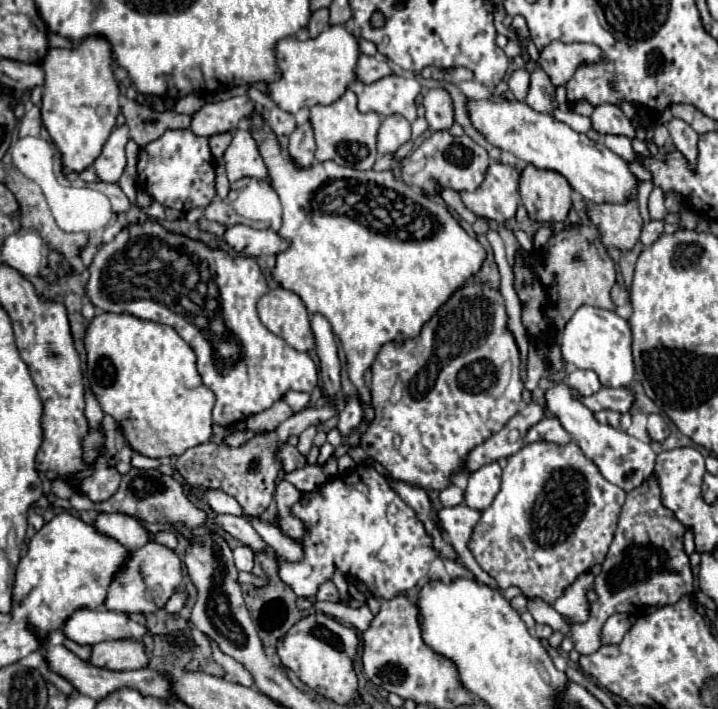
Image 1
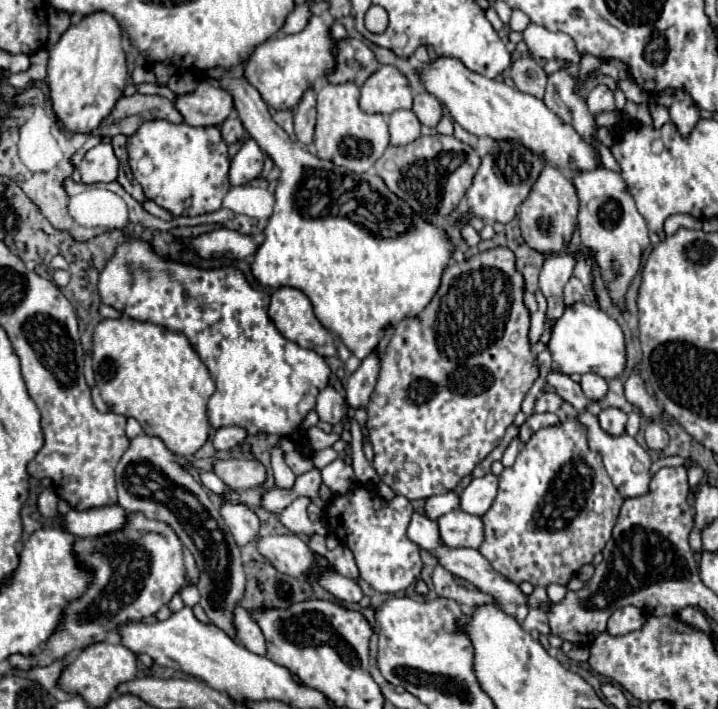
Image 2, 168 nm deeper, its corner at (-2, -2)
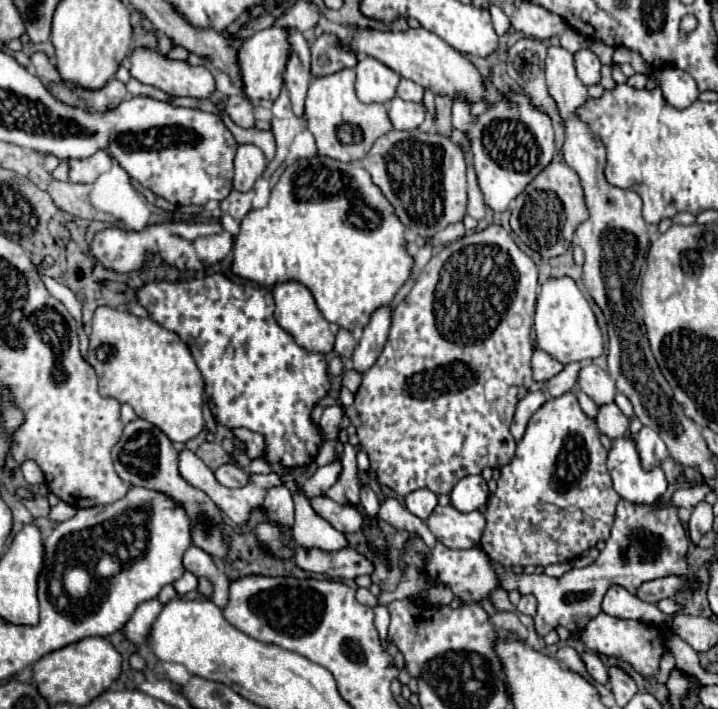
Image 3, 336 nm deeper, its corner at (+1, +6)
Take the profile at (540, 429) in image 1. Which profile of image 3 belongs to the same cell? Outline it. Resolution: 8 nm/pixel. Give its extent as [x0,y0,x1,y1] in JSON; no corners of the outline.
[511,390,545,442]

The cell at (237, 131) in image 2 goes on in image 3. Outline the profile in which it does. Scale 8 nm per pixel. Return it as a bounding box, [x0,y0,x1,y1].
[225,94,255,128]

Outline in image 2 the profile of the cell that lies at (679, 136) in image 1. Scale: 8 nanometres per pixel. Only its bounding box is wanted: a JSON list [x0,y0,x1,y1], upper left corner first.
[656,92,700,138]

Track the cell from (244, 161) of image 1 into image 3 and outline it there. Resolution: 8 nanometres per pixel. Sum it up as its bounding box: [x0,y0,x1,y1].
[233,144,265,192]

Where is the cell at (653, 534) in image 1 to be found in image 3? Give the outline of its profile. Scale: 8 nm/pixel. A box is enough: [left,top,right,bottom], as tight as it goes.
[493,500,693,636]

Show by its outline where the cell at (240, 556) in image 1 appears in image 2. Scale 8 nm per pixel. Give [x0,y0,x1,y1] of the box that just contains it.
[220,500,258,546]

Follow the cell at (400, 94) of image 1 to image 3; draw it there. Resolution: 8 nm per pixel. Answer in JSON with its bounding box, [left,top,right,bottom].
[355,56,401,102]

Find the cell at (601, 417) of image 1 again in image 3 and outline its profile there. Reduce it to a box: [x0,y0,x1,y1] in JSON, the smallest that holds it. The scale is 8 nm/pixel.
[597,404,629,438]

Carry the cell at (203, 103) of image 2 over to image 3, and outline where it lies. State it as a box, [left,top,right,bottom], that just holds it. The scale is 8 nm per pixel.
[131,48,215,98]

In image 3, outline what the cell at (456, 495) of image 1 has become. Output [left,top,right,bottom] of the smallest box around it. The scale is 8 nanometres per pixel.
[405,488,437,520]

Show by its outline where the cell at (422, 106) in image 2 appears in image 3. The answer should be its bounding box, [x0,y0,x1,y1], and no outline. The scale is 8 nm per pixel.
[397,78,423,102]

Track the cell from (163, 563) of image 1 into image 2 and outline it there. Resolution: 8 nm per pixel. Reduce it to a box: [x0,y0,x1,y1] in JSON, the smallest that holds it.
[10,514,186,668]

